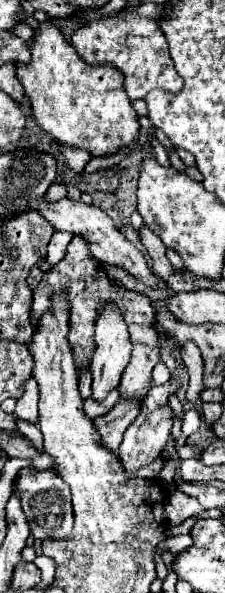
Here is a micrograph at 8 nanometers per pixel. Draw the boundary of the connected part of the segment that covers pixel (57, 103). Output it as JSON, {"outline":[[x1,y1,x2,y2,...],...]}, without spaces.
{"outline":[[42,22,38,28,34,28,34,40,30,42,30,52,32,60,28,64,16,64,16,78,22,82,24,94,30,100,36,124,46,134,50,134,54,140,58,140,64,146,88,150,92,156,114,154,120,148,134,144,138,140,138,128,140,128,138,116,122,86,122,74,116,68,112,68,110,64,90,66,88,62,84,62,78,56,78,52,72,48,72,44,62,36,60,28,50,22]]}

